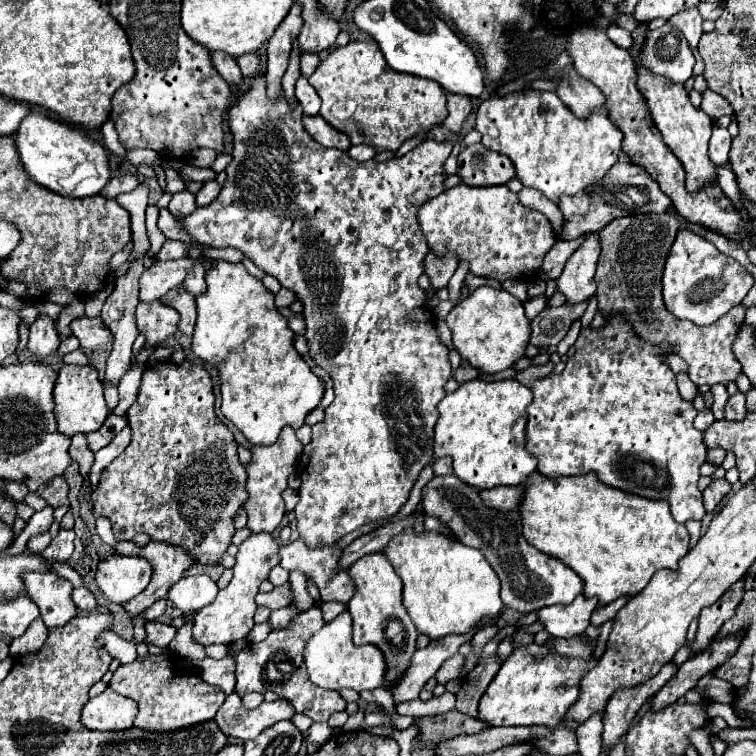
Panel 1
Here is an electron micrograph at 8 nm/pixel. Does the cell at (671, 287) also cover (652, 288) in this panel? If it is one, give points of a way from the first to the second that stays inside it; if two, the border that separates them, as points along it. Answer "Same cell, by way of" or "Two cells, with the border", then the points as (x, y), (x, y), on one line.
Two cells, with the border (678, 233), (674, 245), (670, 248), (670, 252), (668, 252), (662, 274), (664, 304), (676, 318), (689, 320), (698, 326), (709, 326), (712, 324)

